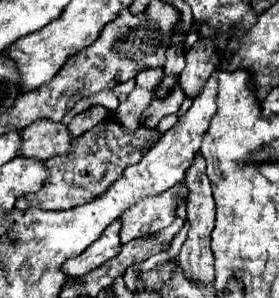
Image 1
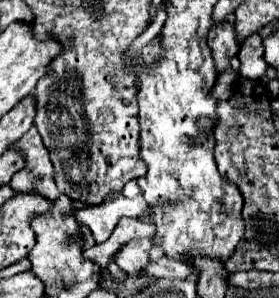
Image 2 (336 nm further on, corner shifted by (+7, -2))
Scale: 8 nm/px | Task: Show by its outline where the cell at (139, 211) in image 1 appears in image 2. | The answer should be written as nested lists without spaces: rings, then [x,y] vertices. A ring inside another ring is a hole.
[[[116,196],[114,200],[106,200],[98,206],[86,206],[80,210],[72,210],[70,214],[84,226],[90,228],[94,240],[100,244],[104,240],[108,240],[108,236],[112,234],[114,226],[118,224],[118,220],[122,216],[128,218],[140,218],[150,210],[148,202],[142,196],[136,198],[126,198],[126,196]]]

